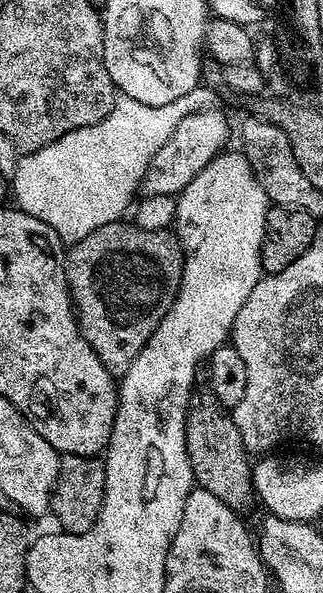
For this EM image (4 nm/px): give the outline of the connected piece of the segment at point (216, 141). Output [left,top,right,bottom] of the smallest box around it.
[139,108,228,196]

